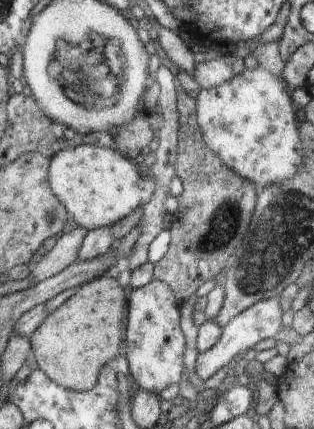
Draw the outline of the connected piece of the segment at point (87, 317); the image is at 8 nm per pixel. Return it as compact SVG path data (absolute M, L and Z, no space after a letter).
M101 276L75 289L72 297L52 311L44 323L29 337L39 369L47 372L52 380L60 384L60 387L79 392L90 391L99 382L100 369L108 365L108 361L116 359L118 353L122 353L120 343L122 343L124 305L126 305L126 297L122 287L116 283L116 278Z

